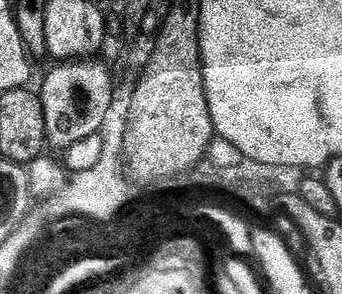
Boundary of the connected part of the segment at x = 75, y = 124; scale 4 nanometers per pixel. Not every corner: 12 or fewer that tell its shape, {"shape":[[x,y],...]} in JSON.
{"shape":[[91,59],[43,81],[46,144],[62,151],[104,128],[111,77]]}

